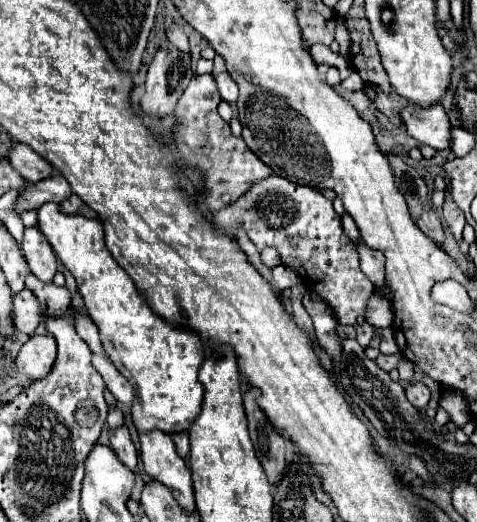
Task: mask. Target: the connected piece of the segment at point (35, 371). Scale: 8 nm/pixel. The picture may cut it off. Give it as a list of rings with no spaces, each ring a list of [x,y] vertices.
[[[32,335],[20,349],[16,357],[16,369],[30,377],[42,379],[50,373],[56,361],[56,341],[52,335]]]

